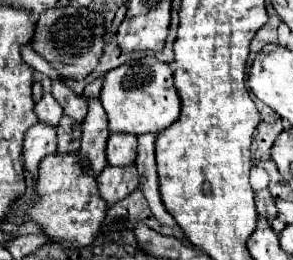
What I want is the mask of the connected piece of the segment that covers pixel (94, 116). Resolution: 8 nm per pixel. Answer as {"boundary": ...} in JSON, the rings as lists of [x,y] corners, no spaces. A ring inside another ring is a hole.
{"boundary":[[[89,99],[89,113],[81,123],[83,137],[81,137],[81,157],[87,157],[91,161],[91,169],[87,169],[89,175],[99,175],[101,169],[107,165],[105,147],[109,137],[109,125],[103,111],[103,105],[99,99]]]}

